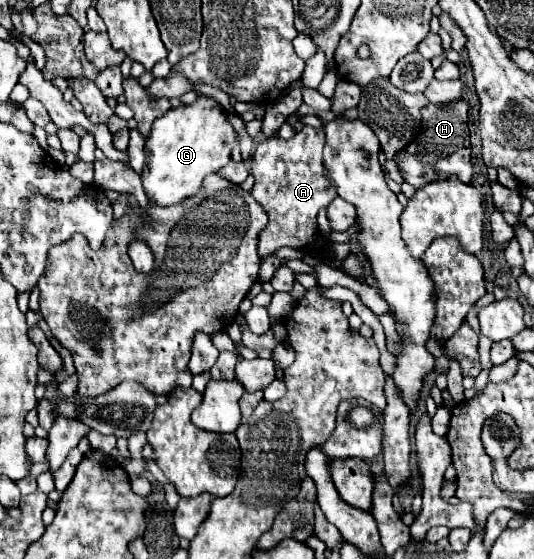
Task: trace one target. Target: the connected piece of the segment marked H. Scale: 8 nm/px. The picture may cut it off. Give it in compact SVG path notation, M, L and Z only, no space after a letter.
M455 101L451 105L427 105L421 109L423 115L423 131L421 135L403 149L395 161L401 167L401 173L407 183L415 189L425 187L435 179L447 179L455 175L463 183L471 183L473 177L473 163L471 163L471 145L469 145L469 105L465 101Z

